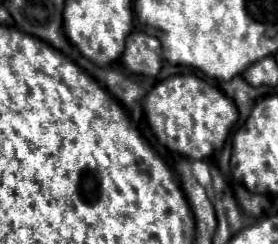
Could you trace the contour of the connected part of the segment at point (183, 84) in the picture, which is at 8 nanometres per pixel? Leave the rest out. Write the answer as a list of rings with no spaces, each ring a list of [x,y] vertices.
[[[170,76],[158,82],[142,100],[142,110],[156,138],[172,152],[190,160],[204,160],[222,150],[226,136],[238,120],[236,104],[218,88],[198,76]]]

